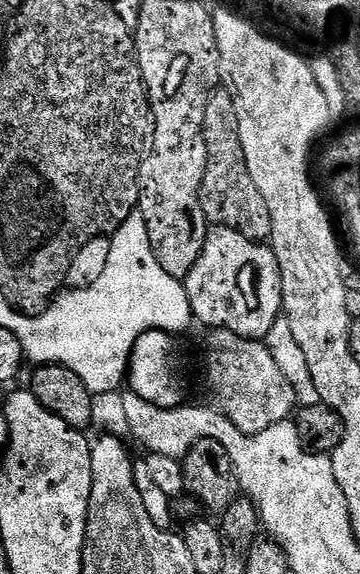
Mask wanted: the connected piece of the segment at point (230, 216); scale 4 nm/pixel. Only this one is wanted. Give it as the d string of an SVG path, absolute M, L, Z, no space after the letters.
M218 88L209 95L207 112L203 116L203 136L209 157L201 185L201 211L205 214L206 223L231 228L247 236L247 240L268 243L271 239L271 212L267 212L267 200L263 200L259 188L255 188L255 180L251 180L251 172L247 172L247 156L243 156L243 144L239 144L239 120L235 116L235 104L224 88Z

